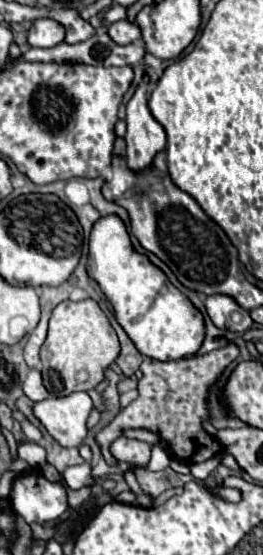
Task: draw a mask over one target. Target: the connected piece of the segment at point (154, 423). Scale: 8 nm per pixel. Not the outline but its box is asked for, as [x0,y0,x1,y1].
[95,343,239,465]

